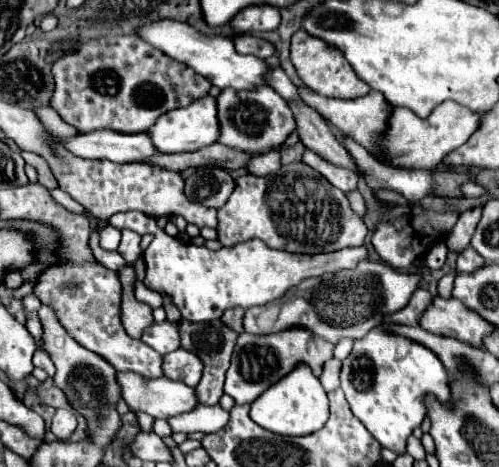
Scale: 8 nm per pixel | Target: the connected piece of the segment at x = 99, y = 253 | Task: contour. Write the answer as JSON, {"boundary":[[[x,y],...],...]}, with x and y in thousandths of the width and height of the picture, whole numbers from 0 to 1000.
{"boundary":[[[184,495],[184,503],[180,503],[180,529],[184,529],[188,550],[192,550],[208,572],[232,580],[240,567],[253,567],[253,559],[248,559],[236,542],[220,542],[220,537],[208,537],[208,533],[196,529],[196,499],[192,499],[192,495]]]}

